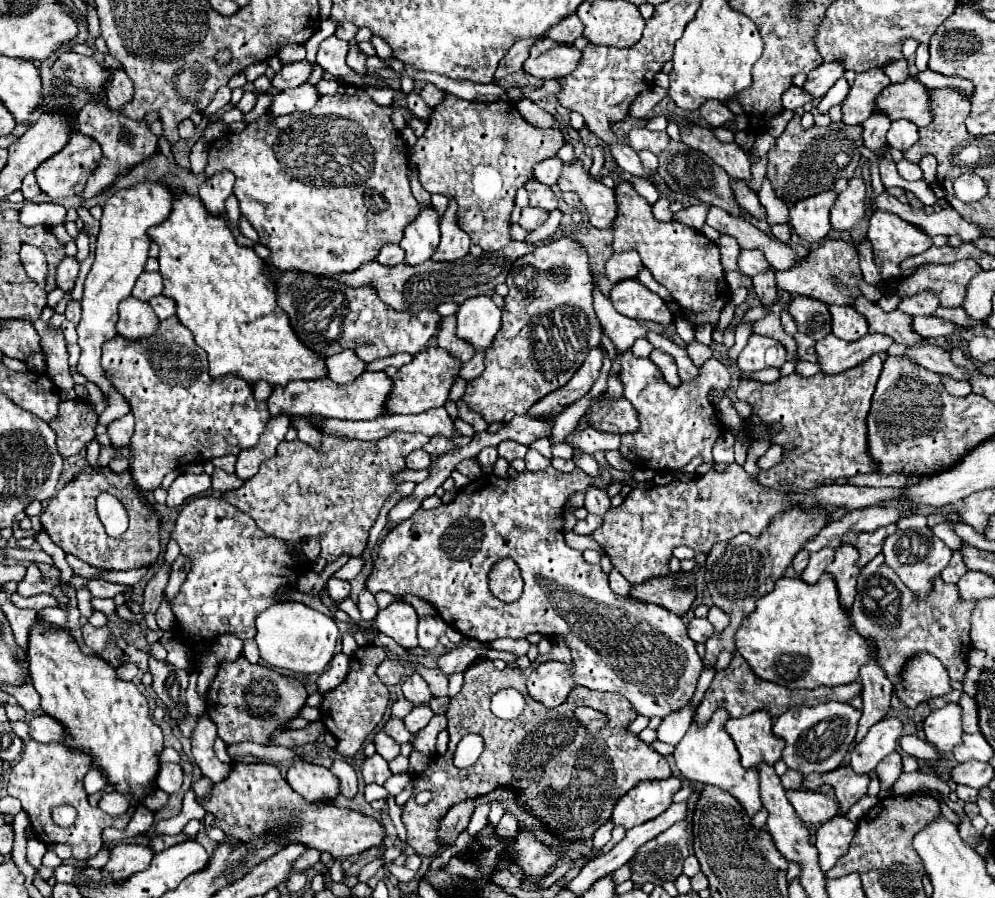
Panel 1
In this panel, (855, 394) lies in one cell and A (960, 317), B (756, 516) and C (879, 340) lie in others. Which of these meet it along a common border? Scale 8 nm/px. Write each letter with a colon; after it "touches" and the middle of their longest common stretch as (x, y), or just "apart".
A: apart
B: touches (791, 490)
C: touches (852, 367)

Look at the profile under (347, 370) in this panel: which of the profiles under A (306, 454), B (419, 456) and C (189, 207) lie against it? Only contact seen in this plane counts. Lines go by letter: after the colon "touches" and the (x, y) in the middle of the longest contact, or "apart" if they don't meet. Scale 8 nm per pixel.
A: apart
B: apart
C: touches (325, 367)

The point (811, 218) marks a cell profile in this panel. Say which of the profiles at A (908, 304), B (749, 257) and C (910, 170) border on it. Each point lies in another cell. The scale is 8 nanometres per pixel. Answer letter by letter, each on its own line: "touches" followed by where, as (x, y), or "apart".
A: apart
B: apart
C: apart

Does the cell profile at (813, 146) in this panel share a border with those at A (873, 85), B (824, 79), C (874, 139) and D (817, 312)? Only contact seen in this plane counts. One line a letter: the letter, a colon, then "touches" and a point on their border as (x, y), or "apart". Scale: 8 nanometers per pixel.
A: touches (850, 124)
B: apart
C: touches (861, 135)
D: apart

